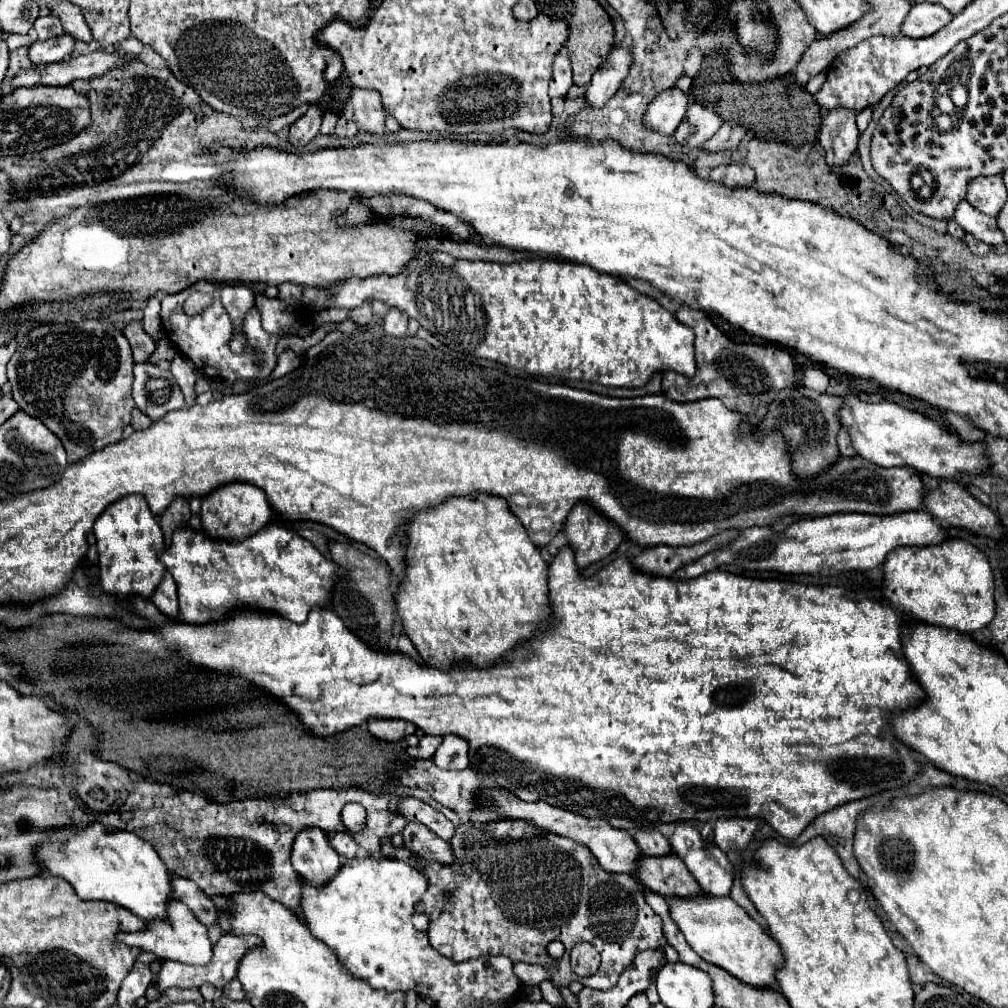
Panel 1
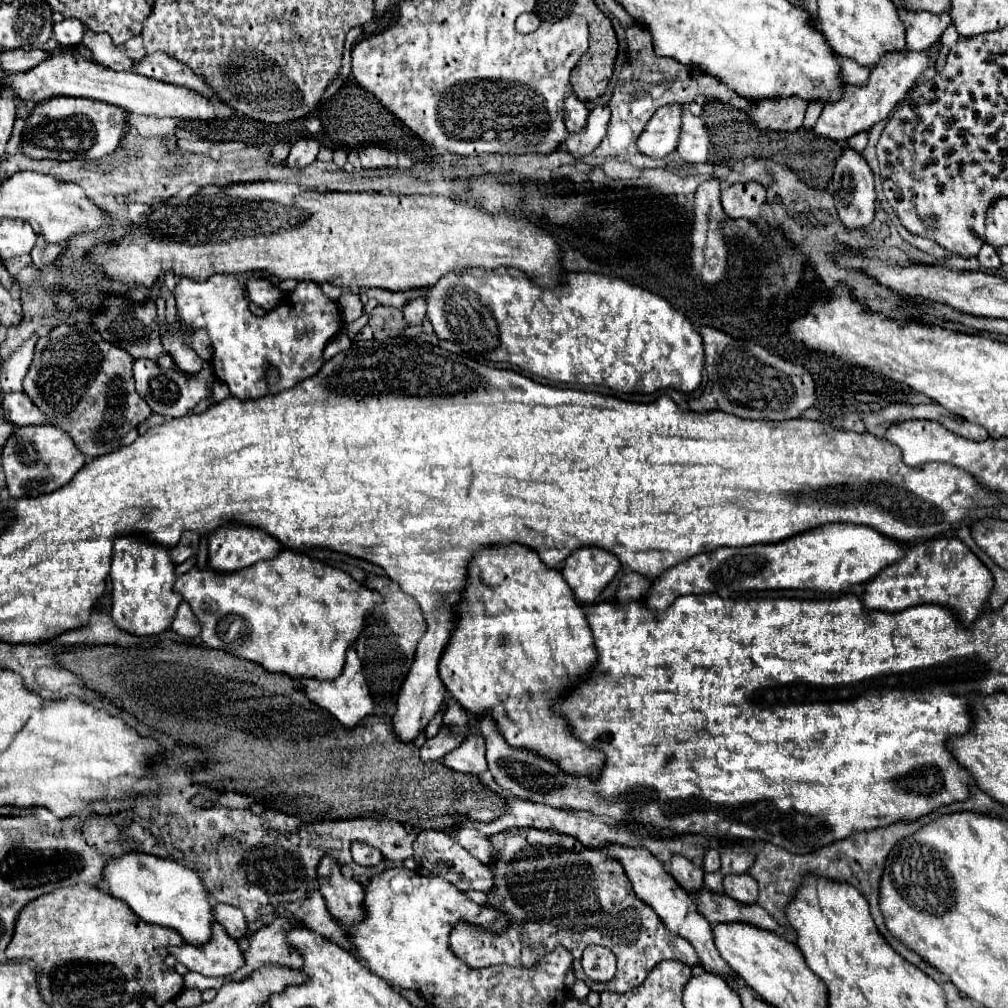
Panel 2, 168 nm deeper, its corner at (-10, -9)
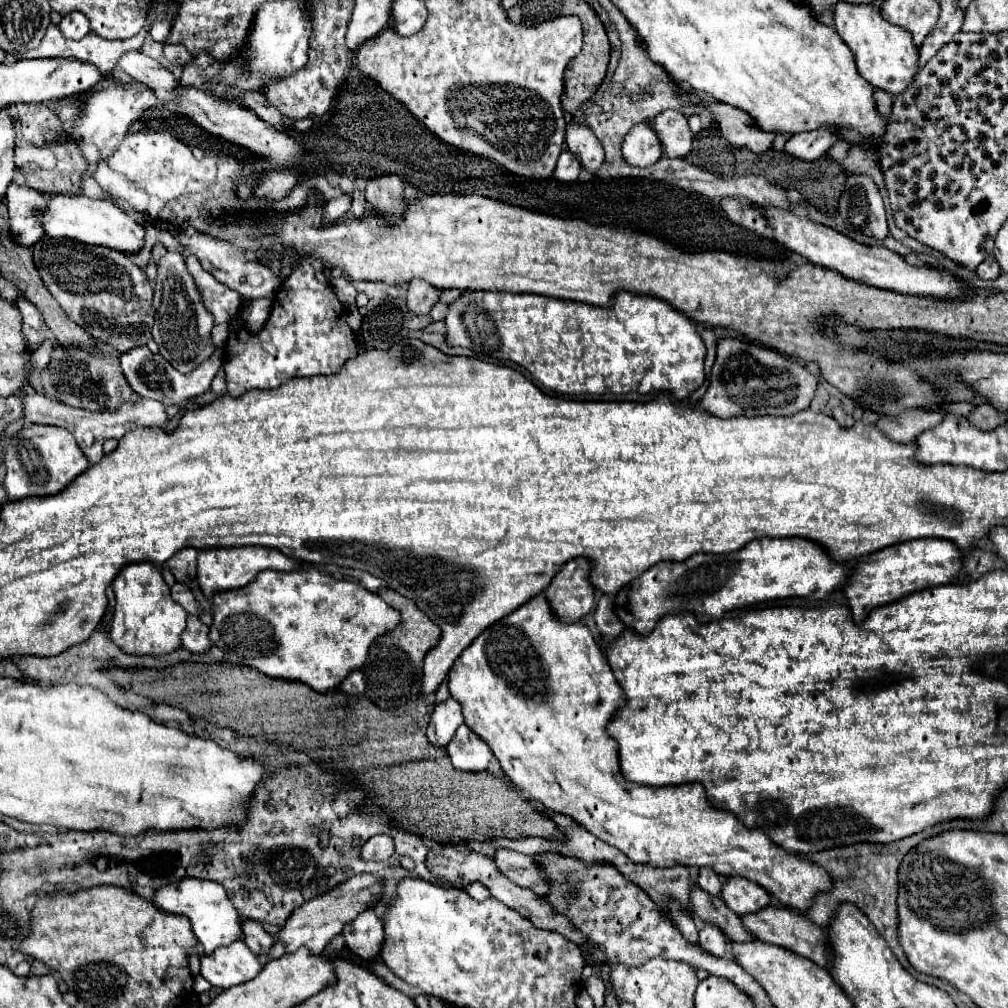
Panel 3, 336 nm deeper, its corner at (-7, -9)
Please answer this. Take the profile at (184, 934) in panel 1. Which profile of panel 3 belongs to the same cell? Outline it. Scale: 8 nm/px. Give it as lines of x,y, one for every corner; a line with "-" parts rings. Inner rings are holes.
236,940
230,946
222,946
210,956
202,956
200,968
200,974
212,986
228,990
240,982
254,978
262,970
262,964
242,940

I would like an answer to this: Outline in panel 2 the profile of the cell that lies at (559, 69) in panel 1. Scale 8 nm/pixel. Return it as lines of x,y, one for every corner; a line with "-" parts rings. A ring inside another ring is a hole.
573,90
569,92
569,96
565,98
565,126
569,132
579,132
587,120
587,106
583,104
583,100
577,98
577,94
573,94

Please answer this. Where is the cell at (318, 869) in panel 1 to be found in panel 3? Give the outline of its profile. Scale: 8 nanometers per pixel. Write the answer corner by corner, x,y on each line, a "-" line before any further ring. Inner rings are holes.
364,910
354,922
344,926
346,946
366,962
374,962
384,944
384,926
374,910

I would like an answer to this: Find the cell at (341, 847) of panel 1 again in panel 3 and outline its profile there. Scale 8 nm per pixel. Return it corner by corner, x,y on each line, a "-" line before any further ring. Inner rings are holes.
388,834
372,836
362,846
362,858
366,862
382,862
382,860
390,860
392,856
394,856
394,842

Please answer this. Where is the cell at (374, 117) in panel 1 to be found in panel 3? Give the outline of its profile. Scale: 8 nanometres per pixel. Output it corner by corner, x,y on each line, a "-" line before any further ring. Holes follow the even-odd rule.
394,174
370,178
366,182
366,200
368,206
372,206
372,212
388,218
388,222
396,222
406,210
404,182

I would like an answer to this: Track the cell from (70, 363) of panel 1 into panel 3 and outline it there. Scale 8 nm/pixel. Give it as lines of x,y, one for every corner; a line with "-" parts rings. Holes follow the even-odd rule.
98,344
96,354
80,346
58,346
52,354
50,366
42,372
42,384
50,398
64,402
68,406
106,412
116,410
126,400
136,400
136,394
130,390
118,362
118,352
108,344

